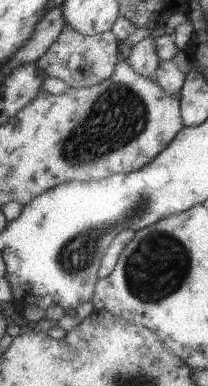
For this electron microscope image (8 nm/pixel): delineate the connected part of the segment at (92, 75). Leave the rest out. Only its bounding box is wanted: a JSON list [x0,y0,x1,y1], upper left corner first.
[37,24,120,87]

